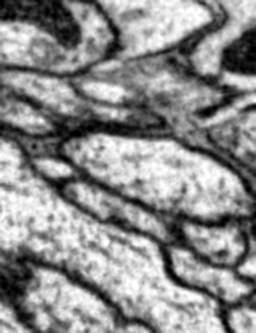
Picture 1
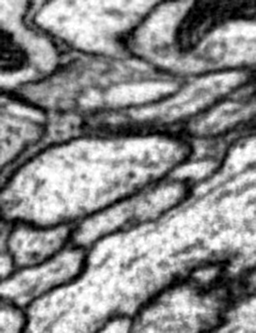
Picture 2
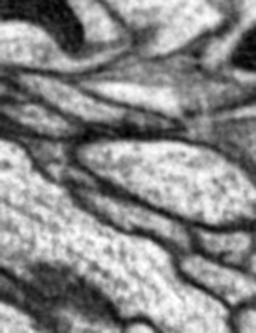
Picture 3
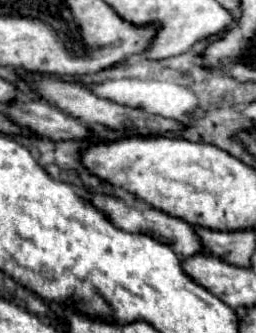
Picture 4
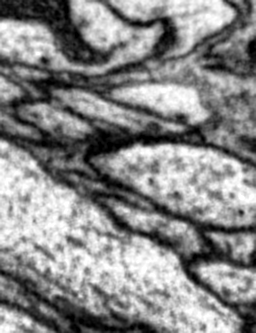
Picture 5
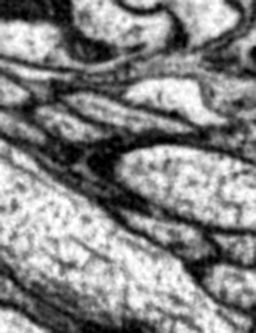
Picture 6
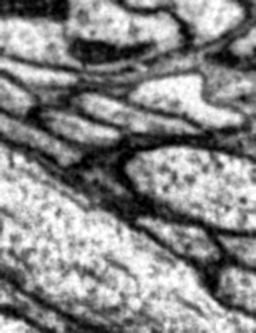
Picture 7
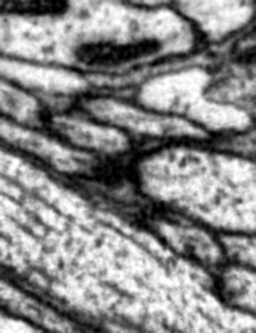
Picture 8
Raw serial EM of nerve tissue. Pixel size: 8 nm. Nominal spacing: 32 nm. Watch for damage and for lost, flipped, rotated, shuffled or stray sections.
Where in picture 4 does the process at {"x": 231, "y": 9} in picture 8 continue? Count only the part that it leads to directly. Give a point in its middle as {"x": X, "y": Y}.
{"x": 181, "y": 6}

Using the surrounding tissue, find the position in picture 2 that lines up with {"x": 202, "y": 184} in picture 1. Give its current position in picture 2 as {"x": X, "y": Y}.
{"x": 55, "y": 184}

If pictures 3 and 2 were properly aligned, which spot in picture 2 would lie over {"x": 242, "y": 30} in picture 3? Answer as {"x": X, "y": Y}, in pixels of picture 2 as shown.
{"x": 13, "y": 32}

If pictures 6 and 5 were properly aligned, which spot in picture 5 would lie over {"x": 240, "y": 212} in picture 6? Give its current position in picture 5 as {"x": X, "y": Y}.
{"x": 239, "y": 211}

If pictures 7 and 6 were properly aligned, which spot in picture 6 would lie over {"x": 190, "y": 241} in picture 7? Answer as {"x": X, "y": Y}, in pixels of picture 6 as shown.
{"x": 189, "y": 241}

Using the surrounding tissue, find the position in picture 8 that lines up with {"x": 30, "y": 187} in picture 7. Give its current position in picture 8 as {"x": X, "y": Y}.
{"x": 27, "y": 188}

